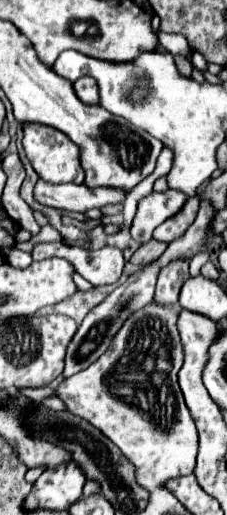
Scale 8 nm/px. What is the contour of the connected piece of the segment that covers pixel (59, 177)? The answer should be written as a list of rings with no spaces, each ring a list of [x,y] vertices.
[[[24,125],[24,151],[40,179],[48,183],[84,183],[84,169],[80,167],[78,147],[60,131],[44,125]]]

